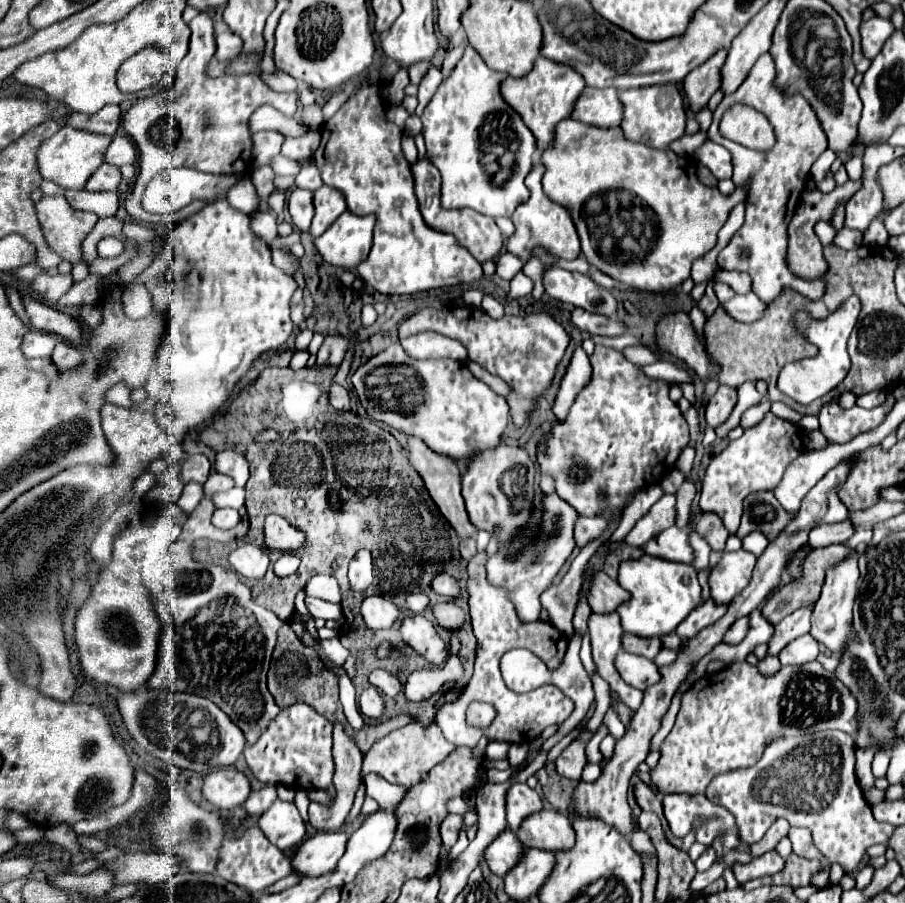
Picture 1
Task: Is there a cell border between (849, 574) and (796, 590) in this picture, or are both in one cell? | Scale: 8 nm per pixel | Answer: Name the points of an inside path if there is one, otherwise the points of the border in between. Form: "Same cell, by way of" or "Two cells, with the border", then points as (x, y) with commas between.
Two cells, with the border (813, 606), (818, 601), (818, 596), (820, 596), (825, 584), (826, 572), (831, 567), (834, 567), (834, 564), (848, 559), (855, 553)

